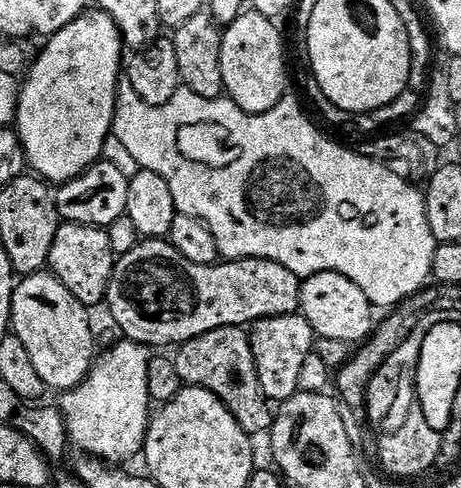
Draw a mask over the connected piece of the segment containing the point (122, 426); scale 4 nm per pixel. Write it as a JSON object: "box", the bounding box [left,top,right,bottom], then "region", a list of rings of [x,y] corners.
{"box":[57,337,152,461],"region":[[[123,337],[120,343],[112,345],[108,351],[100,350],[96,354],[91,370],[75,387],[68,387],[57,400],[57,406],[63,415],[66,427],[66,438],[80,447],[79,451],[88,456],[98,456],[104,461],[119,461],[130,455],[138,456],[143,450],[143,438],[147,432],[149,410],[147,406],[152,402],[147,392],[147,360],[148,348],[141,343]]]}

